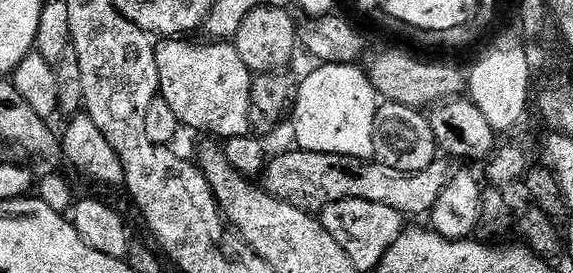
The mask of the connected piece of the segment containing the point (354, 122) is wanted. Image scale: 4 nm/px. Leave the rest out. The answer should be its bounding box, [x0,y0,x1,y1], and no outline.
[290,64,380,160]

